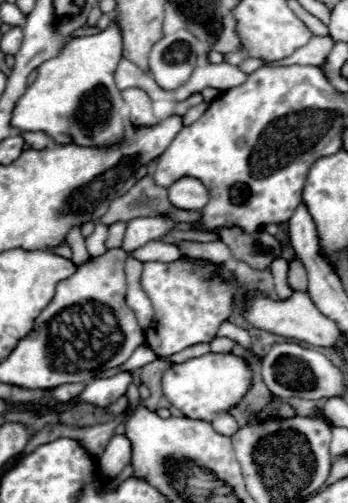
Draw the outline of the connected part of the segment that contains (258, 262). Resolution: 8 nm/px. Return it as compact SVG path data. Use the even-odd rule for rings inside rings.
M218 229L220 239L230 247L232 255L254 269L264 269L280 255L280 243L264 229L256 233L240 233L240 229Z

